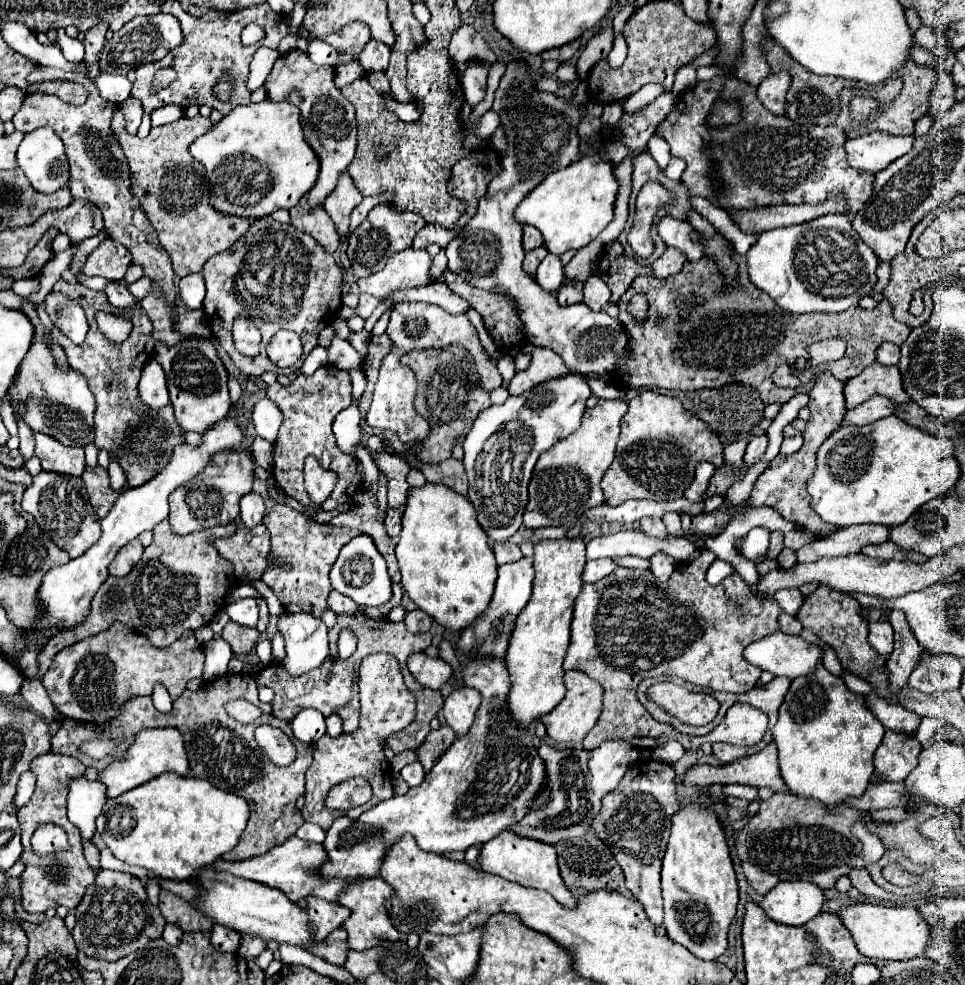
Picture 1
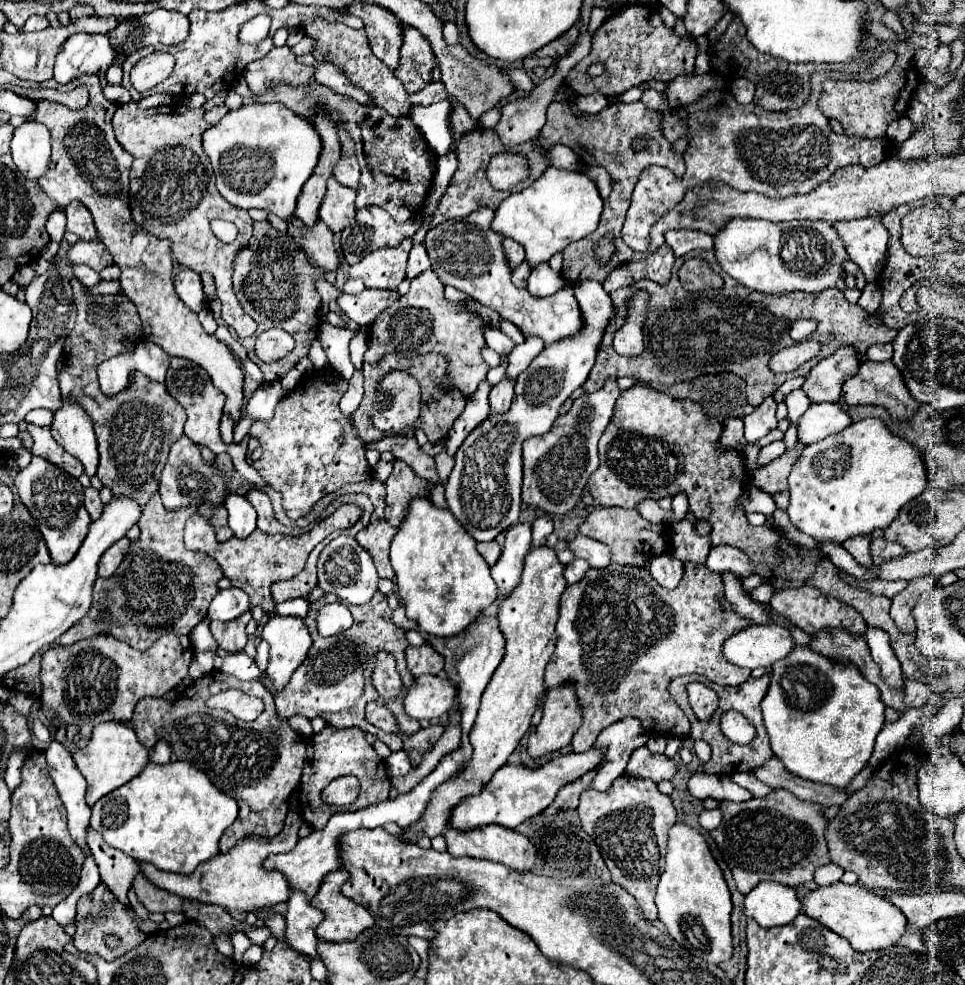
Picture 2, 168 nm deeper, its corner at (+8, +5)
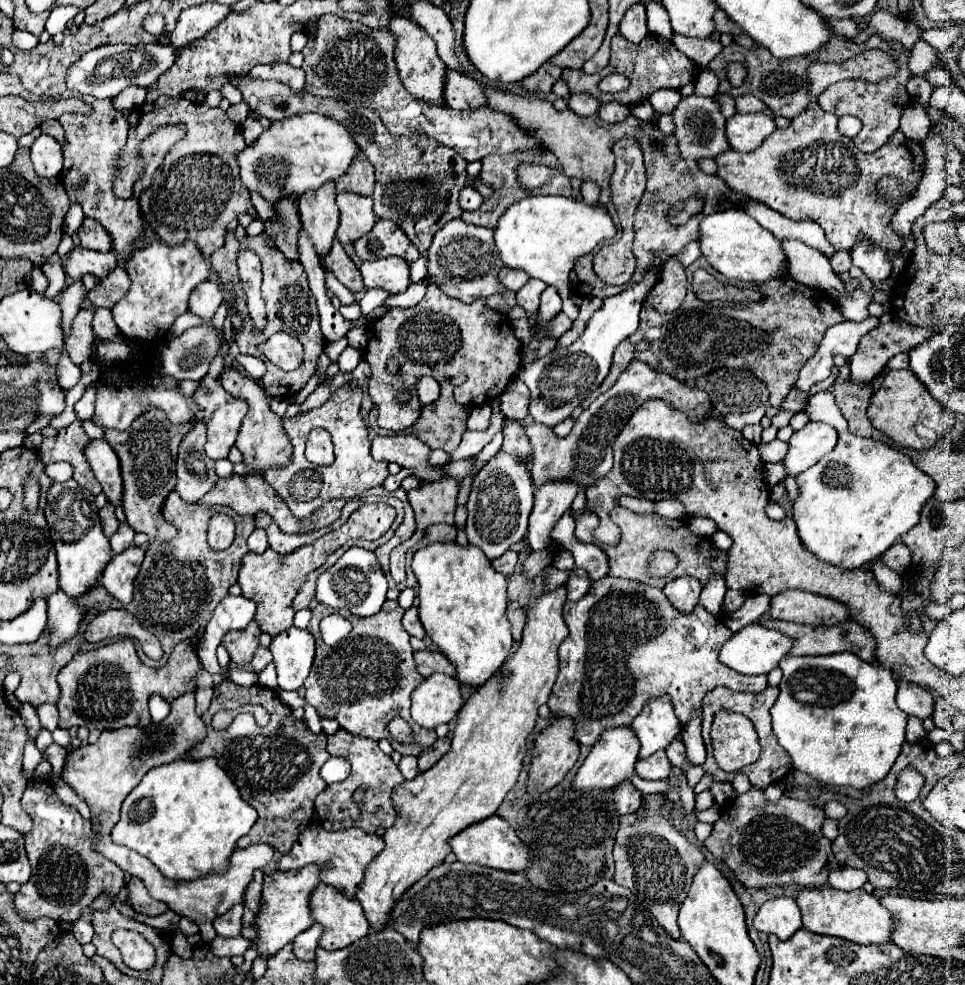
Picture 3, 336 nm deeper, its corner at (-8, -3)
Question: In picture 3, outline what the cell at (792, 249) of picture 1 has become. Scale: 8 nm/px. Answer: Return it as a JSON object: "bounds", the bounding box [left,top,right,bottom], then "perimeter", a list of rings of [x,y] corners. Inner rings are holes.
{"bounds":[698,208,786,282],"perimeter":[[[728,208],[704,216],[700,220],[698,242],[708,264],[730,280],[766,282],[770,278],[784,276],[780,268],[786,256],[782,252],[780,240],[740,208]]]}

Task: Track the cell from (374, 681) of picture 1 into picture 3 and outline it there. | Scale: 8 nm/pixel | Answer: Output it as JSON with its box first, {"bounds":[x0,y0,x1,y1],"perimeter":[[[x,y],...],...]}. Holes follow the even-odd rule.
{"bounds":[314,728,404,834],"perimeter":[[[340,728],[336,734],[328,736],[328,752],[332,756],[348,758],[352,764],[352,772],[344,782],[330,784],[314,800],[314,808],[318,812],[322,826],[328,830],[342,830],[342,828],[358,826],[370,834],[376,832],[378,828],[390,828],[392,820],[394,820],[390,794],[392,794],[394,786],[404,782],[404,776],[400,774],[400,770],[392,762],[392,758],[378,748],[376,740],[368,740],[364,736],[354,736],[344,728]],[[358,788],[364,788],[364,800],[360,804],[354,802],[354,792]]]}

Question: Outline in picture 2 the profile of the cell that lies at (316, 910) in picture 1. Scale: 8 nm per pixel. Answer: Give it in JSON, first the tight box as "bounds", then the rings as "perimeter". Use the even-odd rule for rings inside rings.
{"bounds":[286,890,324,956],"perimeter":[[[300,890],[292,892],[286,912],[286,938],[296,952],[316,956],[316,928],[324,920],[324,912],[312,906],[312,900]]]}

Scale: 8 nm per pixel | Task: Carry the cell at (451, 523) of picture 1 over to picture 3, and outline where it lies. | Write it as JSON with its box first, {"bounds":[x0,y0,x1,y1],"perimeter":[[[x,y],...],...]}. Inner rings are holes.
{"bounds":[412,542,514,688],"perimeter":[[[456,542],[426,546],[412,560],[412,570],[418,578],[422,626],[440,652],[456,666],[454,678],[460,686],[478,688],[500,674],[514,644],[506,618],[508,580],[490,566],[480,548],[464,548]]]}

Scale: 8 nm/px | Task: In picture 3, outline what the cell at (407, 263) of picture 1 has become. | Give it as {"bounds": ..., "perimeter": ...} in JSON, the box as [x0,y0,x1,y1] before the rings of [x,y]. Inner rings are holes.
{"bounds":[362,256,410,294],"perimeter":[[[396,256],[380,258],[374,262],[362,262],[362,278],[366,288],[382,288],[390,294],[404,292],[410,284],[408,262]]]}

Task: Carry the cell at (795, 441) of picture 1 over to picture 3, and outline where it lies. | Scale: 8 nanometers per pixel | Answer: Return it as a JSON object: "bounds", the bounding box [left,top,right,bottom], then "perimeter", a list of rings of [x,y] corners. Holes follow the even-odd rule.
{"bounds":[764,462,784,486],"perimeter":[[[776,462],[776,464],[766,464],[764,466],[764,478],[768,482],[768,486],[776,486],[784,476],[784,466],[782,462]]]}

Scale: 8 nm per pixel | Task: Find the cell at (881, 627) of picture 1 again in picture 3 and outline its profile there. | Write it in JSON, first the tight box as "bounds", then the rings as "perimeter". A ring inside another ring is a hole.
{"bounds":[896,680,934,720],"perimeter":[[[898,680],[898,684],[900,684],[900,690],[896,696],[896,702],[898,702],[900,710],[904,710],[908,716],[916,716],[920,720],[932,716],[934,700],[924,688],[918,688],[916,684],[910,684],[904,680]]]}

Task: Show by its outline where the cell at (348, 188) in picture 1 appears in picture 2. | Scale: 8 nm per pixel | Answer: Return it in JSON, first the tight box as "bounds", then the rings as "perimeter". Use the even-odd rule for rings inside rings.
{"bounds":[318,178,354,232],"perimeter":[[[336,178],[328,180],[328,192],[320,204],[318,216],[328,224],[332,232],[342,232],[346,226],[354,222],[354,198],[354,190],[342,186]]]}

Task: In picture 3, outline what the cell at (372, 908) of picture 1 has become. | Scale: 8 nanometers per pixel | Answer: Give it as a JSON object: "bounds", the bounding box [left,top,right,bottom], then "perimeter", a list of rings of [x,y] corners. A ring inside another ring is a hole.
{"bounds":[310,884,370,950],"perimeter":[[[318,884],[316,890],[312,890],[310,894],[310,912],[316,924],[320,924],[324,928],[318,946],[324,950],[342,950],[346,946],[350,946],[352,942],[358,942],[360,938],[364,938],[370,932],[368,920],[364,918],[364,910],[360,906],[358,900],[350,900],[344,894],[340,894],[336,888],[328,886],[328,884]]]}

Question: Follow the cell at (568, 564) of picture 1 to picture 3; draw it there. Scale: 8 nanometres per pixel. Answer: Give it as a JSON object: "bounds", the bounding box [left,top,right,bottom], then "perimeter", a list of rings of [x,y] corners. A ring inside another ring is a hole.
{"bounds":[356,586,568,930],"perimeter":[[[560,586],[554,592],[540,594],[534,606],[528,610],[528,622],[524,626],[522,642],[516,652],[512,652],[504,664],[508,670],[508,678],[492,678],[478,690],[470,694],[462,710],[458,712],[458,722],[452,736],[452,746],[446,756],[436,762],[428,772],[418,774],[416,778],[402,782],[392,790],[392,806],[396,812],[394,824],[384,832],[384,850],[372,860],[372,864],[364,872],[364,882],[356,892],[356,900],[362,904],[366,920],[372,930],[382,930],[390,922],[392,908],[404,896],[404,892],[424,878],[432,868],[444,862],[450,854],[448,840],[468,828],[474,822],[480,822],[492,816],[506,794],[518,780],[522,760],[526,754],[526,738],[534,730],[538,718],[538,706],[548,702],[548,694],[558,676],[558,646],[568,636],[568,626],[562,620],[562,606],[566,602],[566,588]]]}

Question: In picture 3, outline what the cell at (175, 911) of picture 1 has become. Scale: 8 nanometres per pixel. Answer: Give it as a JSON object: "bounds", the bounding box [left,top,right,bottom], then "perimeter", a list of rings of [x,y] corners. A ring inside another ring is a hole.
{"bounds":[128,878,168,916],"perimeter":[[[138,878],[128,880],[128,904],[136,912],[146,916],[158,916],[168,910],[168,906],[164,906],[162,902],[156,902],[154,898],[150,898],[150,894],[144,890],[144,884]]]}

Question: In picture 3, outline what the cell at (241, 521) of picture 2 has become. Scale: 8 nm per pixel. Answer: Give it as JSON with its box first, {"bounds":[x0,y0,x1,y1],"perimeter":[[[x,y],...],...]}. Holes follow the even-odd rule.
{"bounds":[248,528,268,554],"perimeter":[[[256,528],[256,530],[250,534],[250,538],[248,538],[248,550],[250,550],[250,552],[256,552],[256,554],[262,554],[266,548],[268,548],[266,532],[260,530],[260,528]]]}

